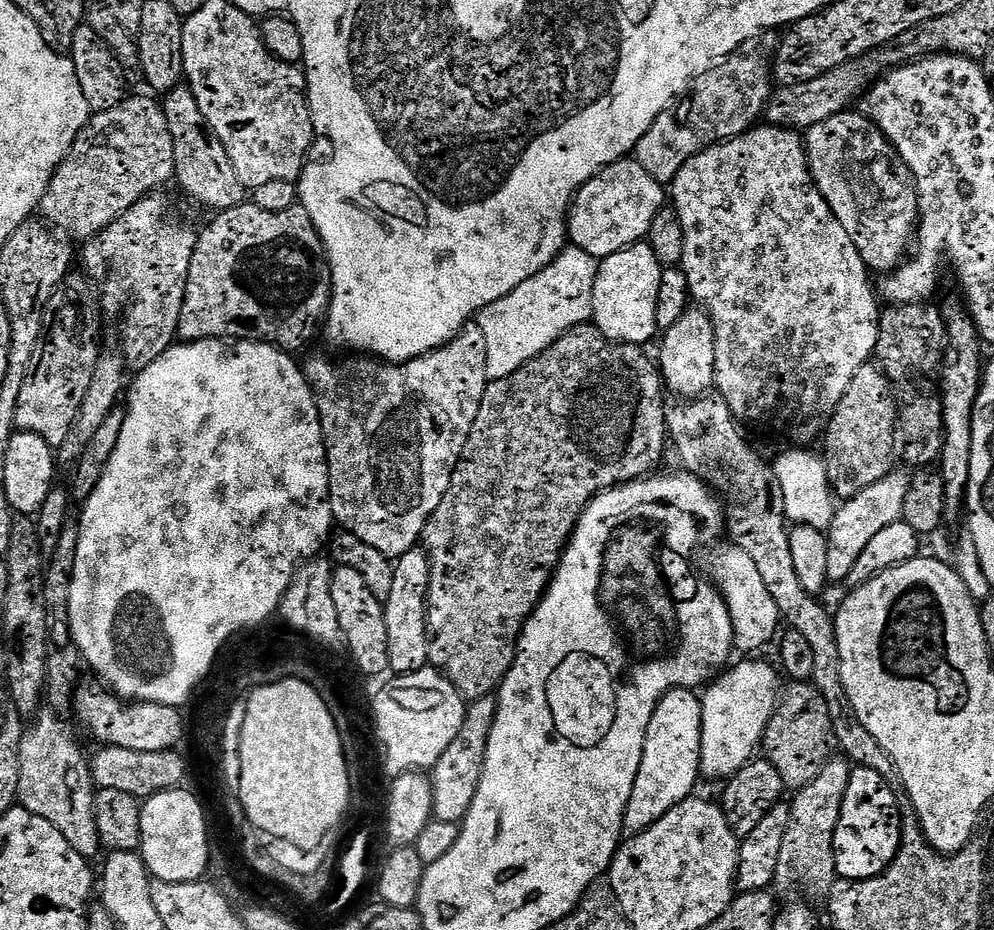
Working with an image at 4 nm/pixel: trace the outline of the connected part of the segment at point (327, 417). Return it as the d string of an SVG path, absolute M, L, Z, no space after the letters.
M469 322L457 336L453 336L448 343L425 356L403 362L381 362L376 358L360 358L355 360L348 356L345 360L327 360L324 356L316 356L309 364L303 365L304 376L314 394L314 402L318 406L320 425L324 435L324 449L328 455L328 501L332 507L332 519L343 531L354 534L366 542L366 546L374 546L381 554L389 558L398 558L402 554L413 551L421 543L424 527L428 519L438 510L446 490L450 486L452 476L464 453L466 442L470 438L470 430L478 418L478 410L482 406L484 391L490 383L486 374L486 338L482 338L479 323Z

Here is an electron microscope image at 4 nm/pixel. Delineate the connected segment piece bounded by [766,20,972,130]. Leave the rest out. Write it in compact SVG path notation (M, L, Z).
M927 20L894 38L883 48L876 49L867 58L848 61L810 82L780 86L768 97L766 120L769 125L778 128L807 130L818 126L818 122L826 122L826 118L851 109L861 99L862 87L875 81L881 74L905 63L915 62L925 56L937 54L955 54L964 56L968 46L968 38L964 36L964 28L932 28L932 20Z

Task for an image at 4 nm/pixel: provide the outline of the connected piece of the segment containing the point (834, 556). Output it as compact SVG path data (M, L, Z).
M893 470L886 478L874 482L876 488L870 486L862 490L857 496L847 497L844 504L835 509L835 515L830 521L827 529L828 557L826 558L826 570L829 581L847 581L850 570L858 563L862 550L875 538L888 524L901 519L904 514L904 503L906 502L906 490L908 489L909 473Z

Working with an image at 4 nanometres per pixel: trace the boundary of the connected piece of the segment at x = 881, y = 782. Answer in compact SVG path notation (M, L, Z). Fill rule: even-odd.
M853 767L848 774L846 794L834 834L837 877L857 881L882 875L900 849L900 838L900 811L890 786L878 770Z

